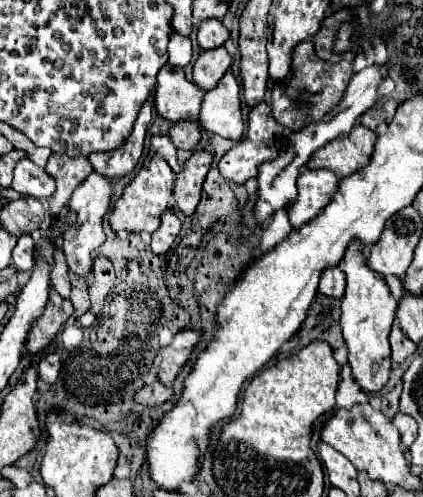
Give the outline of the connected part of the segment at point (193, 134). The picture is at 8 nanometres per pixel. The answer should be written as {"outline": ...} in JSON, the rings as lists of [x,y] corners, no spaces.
{"outline":[[[176,122],[170,128],[170,138],[176,148],[192,150],[200,142],[200,124],[198,122]]]}

